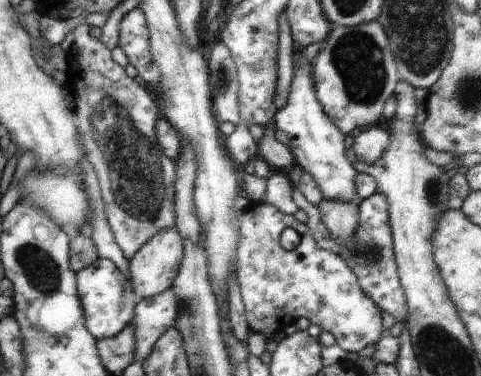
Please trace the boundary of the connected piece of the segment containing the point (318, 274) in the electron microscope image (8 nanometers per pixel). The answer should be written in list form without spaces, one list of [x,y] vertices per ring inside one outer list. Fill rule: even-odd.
[[[249,202],[246,209],[239,214],[237,221],[239,221],[239,241],[235,253],[236,275],[250,333],[261,333],[268,340],[275,337],[275,333],[279,333],[287,325],[294,324],[297,319],[303,317],[309,319],[311,324],[319,325],[322,330],[328,331],[335,337],[341,349],[355,353],[377,343],[386,333],[379,307],[359,287],[353,269],[345,259],[341,259],[339,253],[325,251],[317,246],[313,233],[305,222],[298,221],[289,213],[281,213],[279,209],[265,202]],[[287,227],[295,229],[301,238],[299,245],[291,251],[285,250],[279,243],[281,233]]]

